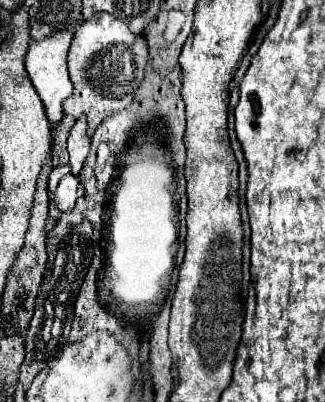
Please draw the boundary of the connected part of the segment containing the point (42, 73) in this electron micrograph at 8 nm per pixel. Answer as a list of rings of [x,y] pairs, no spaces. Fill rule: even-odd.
[[[60,30],[60,32],[52,34],[50,38],[44,38],[40,42],[32,42],[30,50],[26,54],[28,76],[30,76],[32,84],[36,86],[36,92],[42,98],[48,120],[52,124],[62,120],[62,116],[64,116],[62,102],[72,94],[72,82],[68,78],[68,68],[66,68],[66,54],[68,54],[68,48],[70,48],[70,40],[72,40],[72,30]]]

